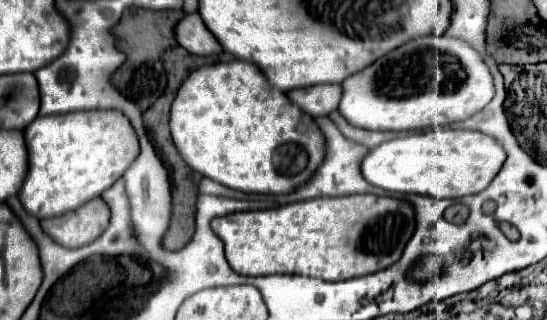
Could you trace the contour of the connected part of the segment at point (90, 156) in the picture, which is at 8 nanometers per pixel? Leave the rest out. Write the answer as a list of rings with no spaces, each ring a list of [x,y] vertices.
[[[115,109],[37,117],[25,129],[25,141],[29,149],[29,173],[19,197],[37,219],[63,215],[99,197],[139,155],[139,139],[131,121]]]

